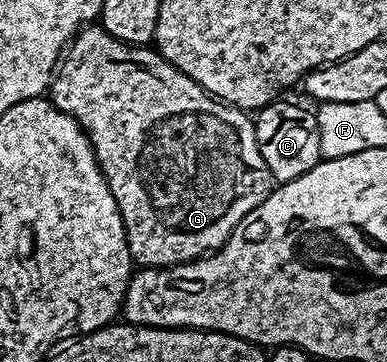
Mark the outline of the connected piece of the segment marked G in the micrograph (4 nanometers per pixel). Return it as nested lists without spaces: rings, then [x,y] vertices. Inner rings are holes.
[[[87,25],[80,30],[60,58],[51,80],[49,98],[57,109],[61,109],[66,115],[73,117],[80,129],[86,133],[87,140],[91,142],[91,148],[95,150],[95,160],[99,162],[99,168],[103,171],[105,181],[117,201],[117,209],[123,218],[123,228],[127,234],[127,244],[131,250],[132,260],[143,267],[176,267],[178,263],[190,263],[193,259],[201,259],[210,252],[220,250],[224,241],[233,233],[236,225],[245,217],[245,213],[249,213],[254,207],[261,205],[261,201],[265,201],[265,197],[273,190],[271,170],[265,165],[265,157],[261,157],[261,149],[257,145],[255,136],[255,125],[248,112],[211,98],[209,101],[211,111],[177,111],[177,113],[169,113],[169,115],[155,119],[155,99],[173,99],[171,95],[165,95],[165,93],[177,93],[177,89],[192,87],[194,83],[189,76],[181,73],[179,68],[164,59],[158,50],[147,45],[123,43],[101,25]]]

